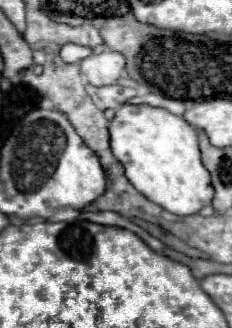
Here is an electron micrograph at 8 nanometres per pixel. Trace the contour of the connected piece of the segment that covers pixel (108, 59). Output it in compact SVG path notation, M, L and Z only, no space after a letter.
M118 52L92 54L80 62L80 70L92 86L116 84L116 80L124 74L124 66L126 60Z

